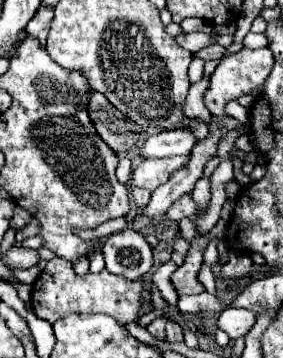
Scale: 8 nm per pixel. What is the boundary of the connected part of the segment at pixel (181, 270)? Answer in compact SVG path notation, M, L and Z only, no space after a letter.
M220 219L208 234L192 239L190 251L184 259L184 265L178 267L172 275L172 285L174 285L178 295L197 295L204 291L204 285L198 281L198 271L202 265L202 253L212 239L225 237L227 227L228 221Z

